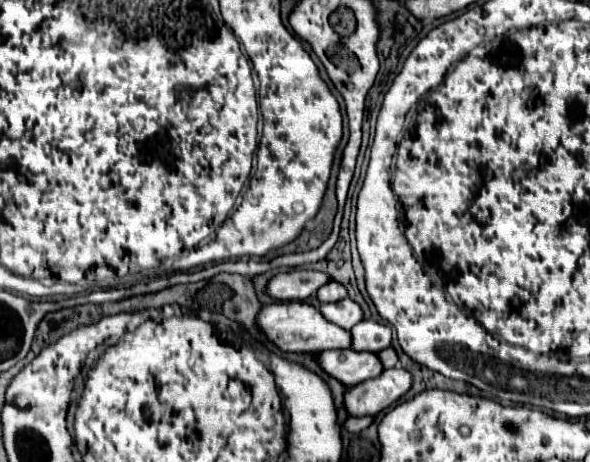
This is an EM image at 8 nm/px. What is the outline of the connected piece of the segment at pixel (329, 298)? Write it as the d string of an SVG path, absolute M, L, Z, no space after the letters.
M331 280L331 282L325 284L323 288L319 288L317 298L319 298L321 302L339 302L339 300L347 298L347 288L345 288L345 286L339 286L339 282Z

